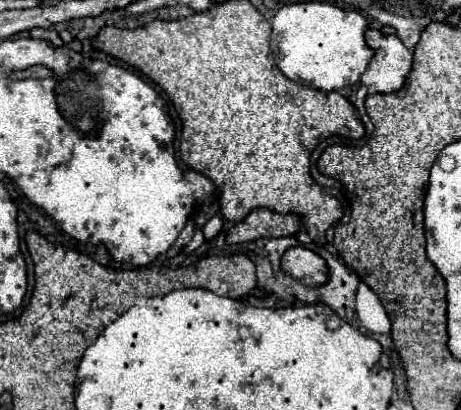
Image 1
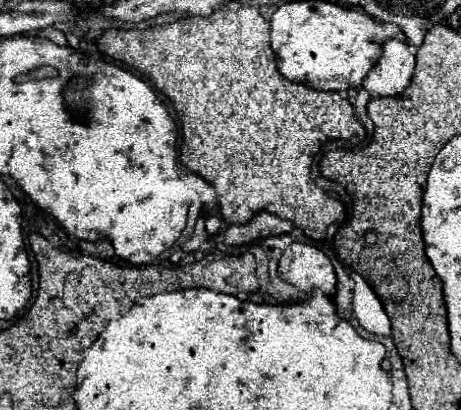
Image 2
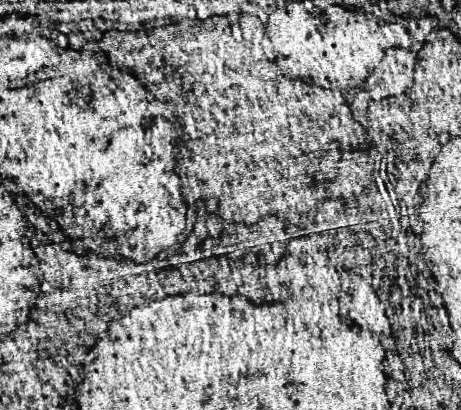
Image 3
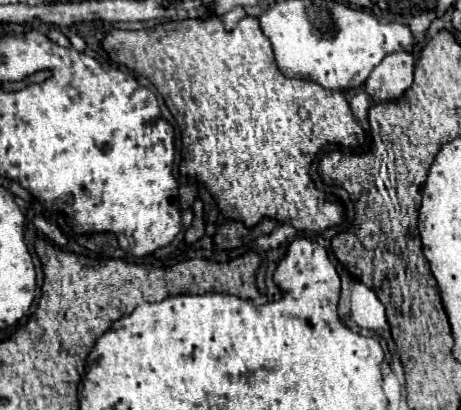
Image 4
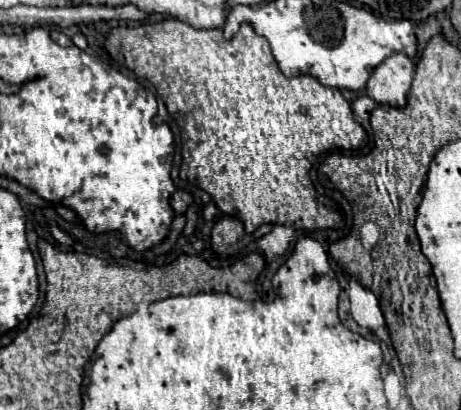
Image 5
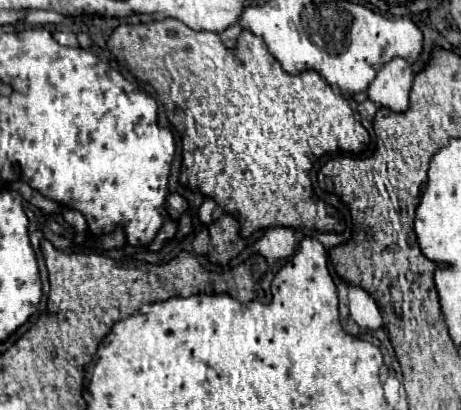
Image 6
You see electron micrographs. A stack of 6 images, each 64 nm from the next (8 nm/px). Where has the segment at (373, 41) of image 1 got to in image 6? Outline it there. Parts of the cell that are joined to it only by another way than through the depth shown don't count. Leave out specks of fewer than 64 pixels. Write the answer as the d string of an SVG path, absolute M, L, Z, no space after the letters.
M392 58L378 70L368 88L368 98L392 112L406 112L412 80L414 72L410 64L404 58Z

